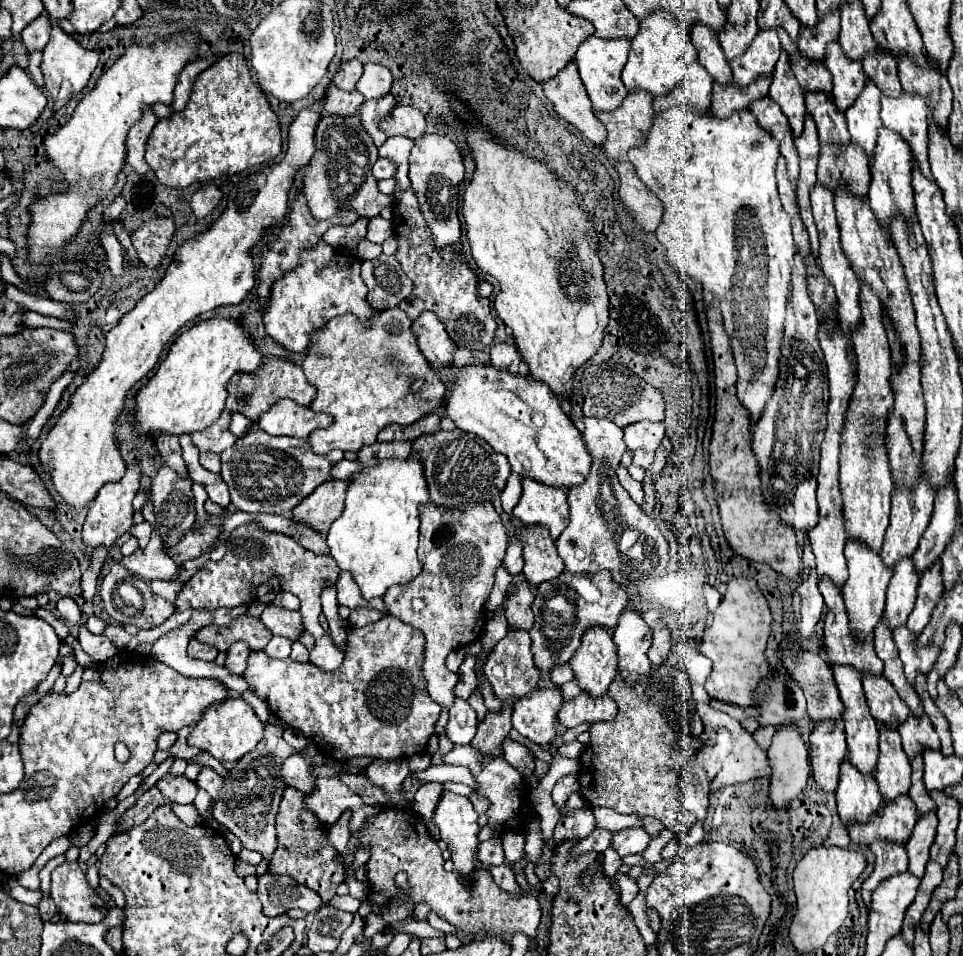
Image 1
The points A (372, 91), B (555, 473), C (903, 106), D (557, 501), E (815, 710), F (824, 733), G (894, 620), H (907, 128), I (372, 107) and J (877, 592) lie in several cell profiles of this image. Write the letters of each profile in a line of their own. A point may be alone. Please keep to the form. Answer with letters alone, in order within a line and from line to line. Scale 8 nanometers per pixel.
A
B
C H
D
E
F
G
I
J

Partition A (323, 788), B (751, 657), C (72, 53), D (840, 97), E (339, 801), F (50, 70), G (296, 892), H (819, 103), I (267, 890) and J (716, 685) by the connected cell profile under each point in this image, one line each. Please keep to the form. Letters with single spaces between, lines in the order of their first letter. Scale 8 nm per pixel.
A E
B J
C F
D
G I
H

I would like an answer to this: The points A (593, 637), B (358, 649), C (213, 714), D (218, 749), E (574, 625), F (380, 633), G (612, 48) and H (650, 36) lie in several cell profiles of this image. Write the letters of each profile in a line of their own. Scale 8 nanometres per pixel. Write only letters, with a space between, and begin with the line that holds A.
A
B F
C D
E
G
H

